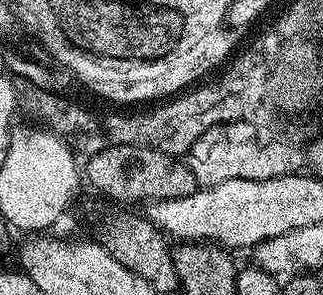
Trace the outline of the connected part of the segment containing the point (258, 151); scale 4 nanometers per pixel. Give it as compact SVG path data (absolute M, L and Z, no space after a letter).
M225 122L221 126L211 126L185 155L188 168L193 172L200 187L210 188L225 180L269 180L282 174L293 174L302 171L305 166L305 154L298 145L292 144L278 136L268 136L259 127L248 122Z

